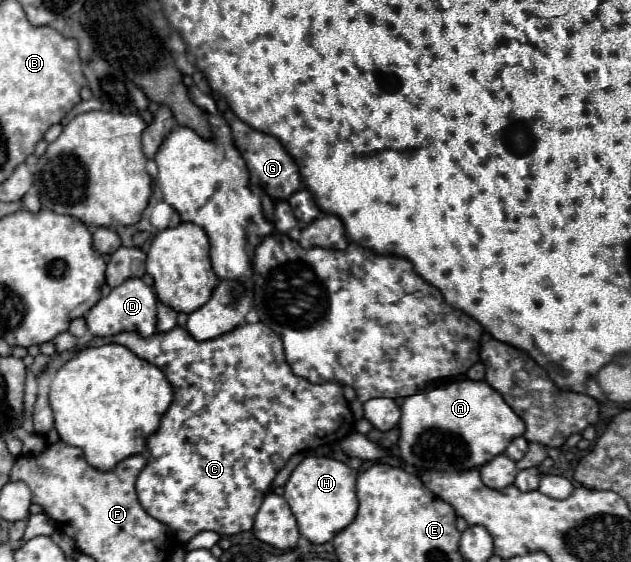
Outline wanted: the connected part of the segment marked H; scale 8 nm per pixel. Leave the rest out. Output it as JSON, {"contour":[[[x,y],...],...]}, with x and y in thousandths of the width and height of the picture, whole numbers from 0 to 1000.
{"contour":[[[483,813],[471,827],[452,863],[448,884],[455,888],[480,956],[493,966],[518,966],[563,923],[569,899],[563,884],[563,852],[566,842],[528,813]]]}

